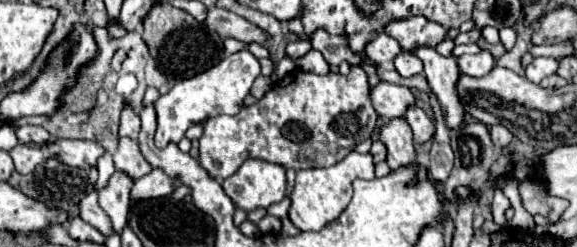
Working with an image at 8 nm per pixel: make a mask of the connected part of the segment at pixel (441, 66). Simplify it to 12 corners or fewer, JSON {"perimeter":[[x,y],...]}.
{"perimeter":[[435,48],[413,50],[425,64],[425,76],[445,124],[463,124],[465,108],[457,94],[459,68]]}

